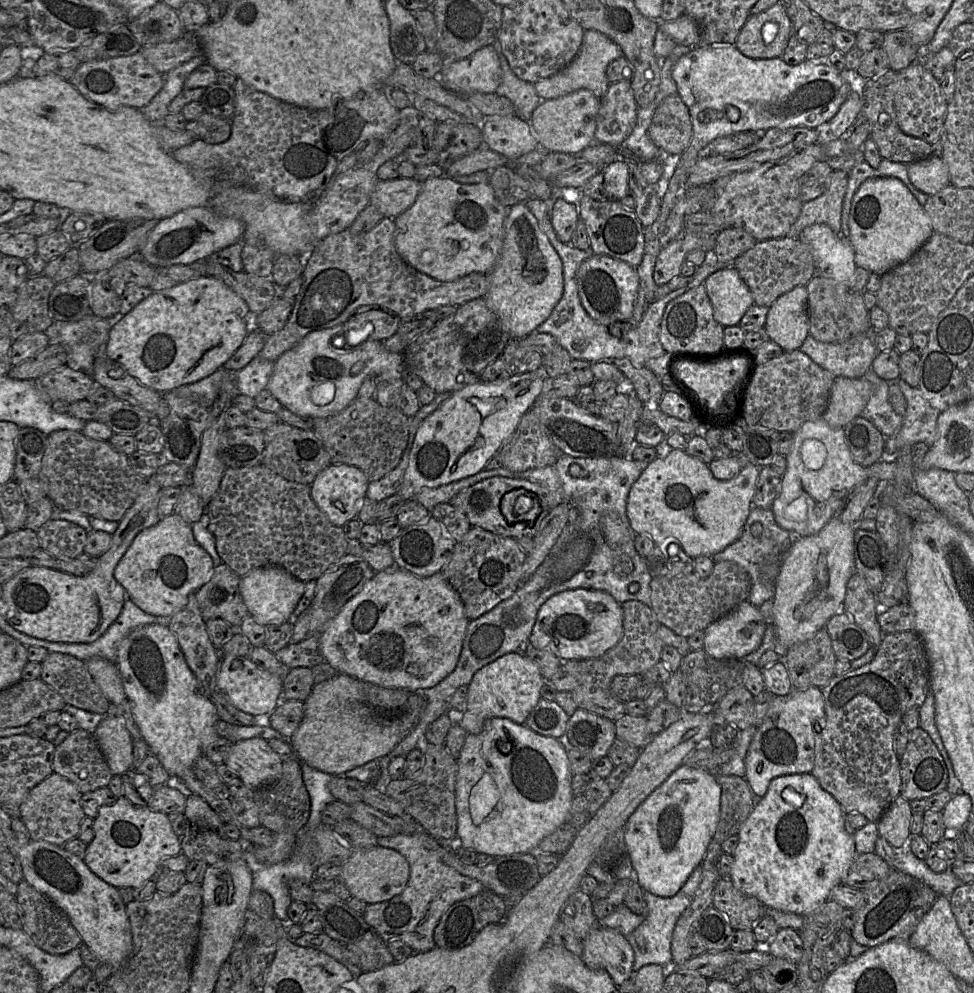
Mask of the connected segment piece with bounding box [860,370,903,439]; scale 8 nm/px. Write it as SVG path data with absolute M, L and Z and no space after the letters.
M872 370L863 378L871 383L872 394L860 417L870 421L886 439L890 439L900 430L903 416L893 410L888 400L889 382L878 377Z

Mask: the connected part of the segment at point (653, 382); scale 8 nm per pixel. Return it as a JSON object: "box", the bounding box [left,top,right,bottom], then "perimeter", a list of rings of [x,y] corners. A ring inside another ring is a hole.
{"box":[614,358,664,402],"perimeter":[[[614,358],[614,364],[629,379],[634,391],[642,402],[657,400],[660,402],[664,393],[661,382],[653,372],[646,368],[637,368],[628,358]]]}

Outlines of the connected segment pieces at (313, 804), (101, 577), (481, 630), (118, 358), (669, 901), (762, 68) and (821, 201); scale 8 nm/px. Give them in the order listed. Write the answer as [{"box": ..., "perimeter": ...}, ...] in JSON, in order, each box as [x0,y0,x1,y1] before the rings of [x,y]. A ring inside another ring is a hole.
[{"box":[301,762,335,830],"perimeter":[[[301,762],[301,770],[310,797],[310,814],[305,829],[313,830],[322,824],[321,813],[325,806],[335,800],[328,787],[333,775],[312,768],[304,762]]]},{"box":[1,473,162,643],"perimeter":[[[156,473],[146,479],[135,502],[119,521],[108,550],[98,557],[95,568],[86,575],[74,576],[54,568],[31,565],[2,584],[1,597],[5,602],[7,622],[21,633],[50,642],[91,643],[97,640],[116,620],[124,604],[125,589],[114,578],[118,562],[141,531],[156,525],[162,519],[158,510],[161,489]]]},{"box":[371,454,652,790],"perimeter":[[[567,454],[562,455],[555,463],[557,473],[561,478],[565,501],[570,507],[568,522],[557,539],[556,543],[549,551],[541,565],[536,569],[528,581],[523,583],[520,588],[508,599],[499,603],[489,612],[477,619],[469,621],[463,640],[461,653],[455,669],[443,680],[431,688],[417,690],[426,699],[426,707],[415,728],[386,756],[379,759],[380,775],[378,780],[371,784],[378,790],[383,790],[392,780],[388,772],[389,762],[396,756],[406,756],[413,749],[420,747],[424,742],[425,731],[430,723],[447,713],[450,710],[450,700],[462,685],[468,686],[474,674],[482,667],[490,664],[501,656],[513,652],[525,652],[530,647],[529,639],[535,624],[540,607],[553,595],[575,589],[588,589],[604,591],[610,594],[620,605],[629,600],[637,600],[651,608],[651,587],[652,576],[648,571],[645,559],[640,556],[634,545],[634,540],[630,539],[622,544],[612,545],[604,537],[600,528],[600,519],[608,512],[616,512],[620,516],[627,518],[627,498],[630,488],[639,478],[649,463],[633,460],[632,458],[622,457],[596,457],[579,458]],[[620,556],[629,556],[634,563],[634,571],[626,578],[620,578],[614,572],[614,564]]]},{"box":[106,275,249,392],"perimeter":[[[206,275],[153,292],[127,314],[119,316],[113,321],[108,334],[106,356],[123,365],[128,374],[145,386],[159,392],[169,392],[206,378],[223,367],[241,346],[249,331],[247,303],[224,282]]]},{"box":[626,865,701,977],"perimeter":[[[700,865],[694,869],[685,884],[673,897],[660,897],[649,891],[643,891],[647,906],[645,920],[626,938],[634,951],[633,974],[645,965],[659,964],[666,969],[666,977],[675,971],[671,945],[675,925],[682,913],[689,907],[701,881]]]},{"box":[652,44,854,239],"perimeter":[[[734,44],[697,45],[674,65],[672,76],[677,94],[689,109],[692,138],[688,148],[673,164],[665,166],[658,182],[661,206],[652,229],[658,239],[664,233],[664,223],[685,187],[689,169],[702,155],[702,150],[714,139],[738,132],[765,132],[770,128],[815,129],[829,121],[854,89],[848,71],[840,72],[828,63],[804,60],[796,66],[786,64],[781,57],[752,59],[744,56]]]},{"box":[788,170,849,237],"perimeter":[[[833,170],[828,189],[819,197],[804,202],[800,215],[791,226],[788,237],[798,237],[808,226],[826,224],[836,234],[841,231],[843,200],[849,181],[849,172]]]}]

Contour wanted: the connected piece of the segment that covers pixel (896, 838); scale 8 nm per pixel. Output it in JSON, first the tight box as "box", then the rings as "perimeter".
{"box":[877,795,911,848],"perimeter":[[[898,795],[877,821],[879,836],[896,848],[902,847],[906,839],[909,845],[911,819],[910,801]]]}

